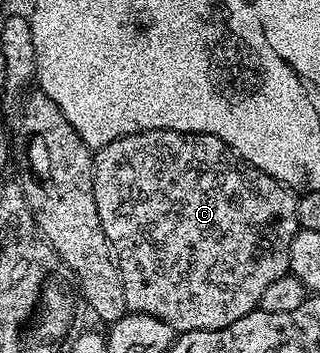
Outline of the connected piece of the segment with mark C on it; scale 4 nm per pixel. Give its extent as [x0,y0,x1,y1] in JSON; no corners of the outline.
[93,130,299,332]

